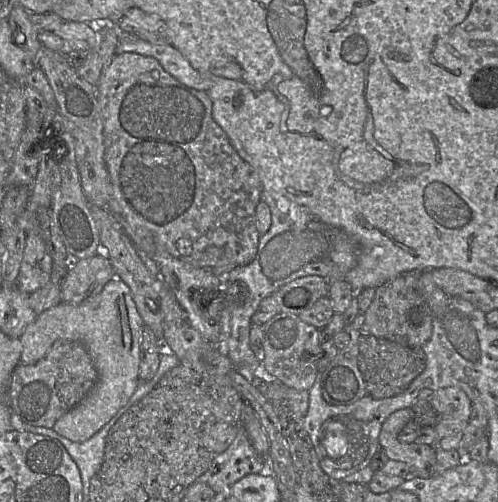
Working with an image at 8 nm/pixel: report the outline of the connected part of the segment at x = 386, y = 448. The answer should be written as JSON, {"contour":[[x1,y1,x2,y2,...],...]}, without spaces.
{"contour":[[410,408,392,413,382,424,379,434,380,450,389,460,399,461,411,467,411,477,430,478,436,474,436,453,432,446,417,443,401,443,398,435,413,420]]}

